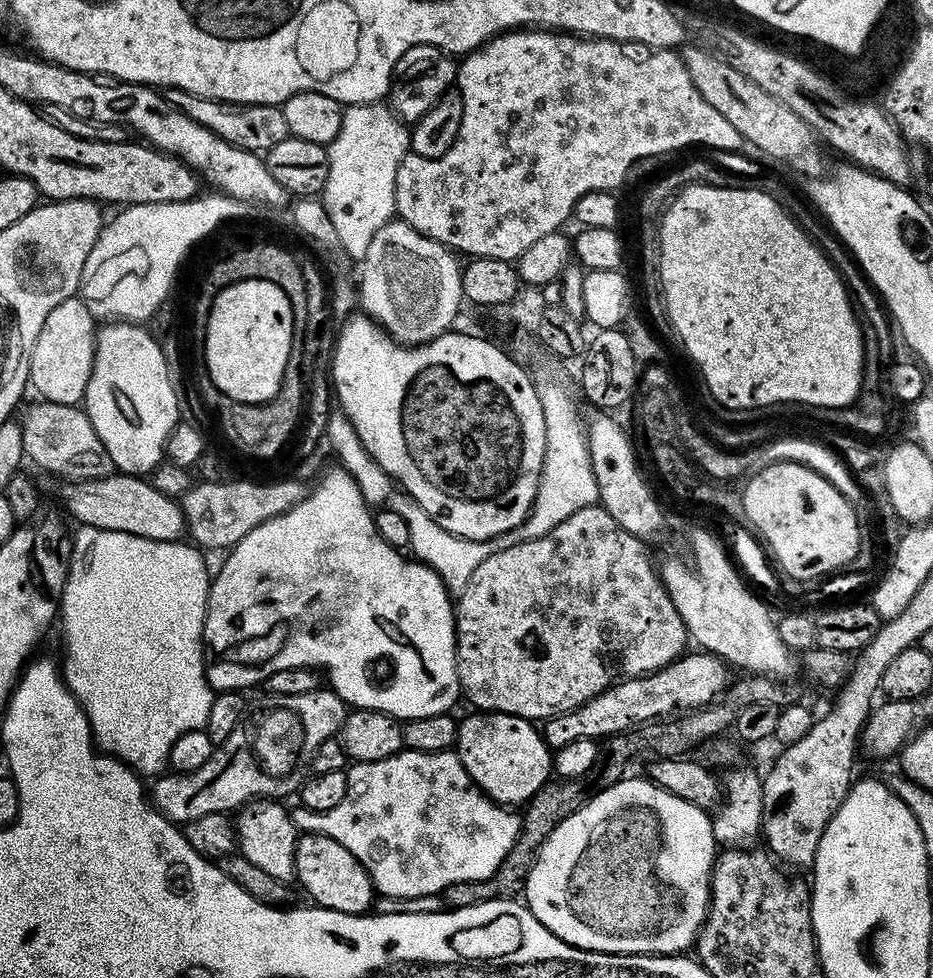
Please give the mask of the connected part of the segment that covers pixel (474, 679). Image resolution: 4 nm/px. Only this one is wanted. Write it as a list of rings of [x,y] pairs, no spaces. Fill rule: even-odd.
[[[592,503],[580,510],[574,510],[564,522],[546,533],[544,537],[518,542],[509,549],[500,550],[490,555],[470,575],[470,580],[454,600],[456,614],[456,669],[458,670],[458,682],[463,699],[472,703],[473,709],[482,712],[501,712],[502,714],[514,714],[533,722],[549,720],[551,716],[561,716],[564,712],[574,710],[590,698],[602,694],[613,684],[628,680],[632,676],[646,676],[649,672],[657,672],[659,668],[665,668],[668,664],[685,655],[689,647],[690,639],[682,618],[671,602],[671,596],[664,588],[660,580],[657,565],[648,557],[645,541],[637,536],[631,536],[610,514],[601,508],[599,503]]]

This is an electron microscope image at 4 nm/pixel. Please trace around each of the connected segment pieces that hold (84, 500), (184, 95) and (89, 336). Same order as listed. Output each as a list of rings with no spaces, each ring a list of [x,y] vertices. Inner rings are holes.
[[[111,474],[97,480],[61,483],[60,500],[77,520],[76,524],[121,531],[138,538],[179,541],[185,535],[183,507],[173,497],[156,490],[147,479],[127,474]]]
[[[169,88],[164,94],[167,101],[176,109],[182,110],[190,118],[194,118],[212,133],[218,134],[224,141],[246,149],[248,152],[265,152],[288,136],[288,127],[283,109],[275,104],[240,104],[227,100],[206,99],[204,96],[190,94],[181,88]]]
[[[79,295],[50,310],[50,318],[46,318],[46,326],[42,326],[42,334],[38,334],[38,342],[34,346],[30,377],[31,387],[40,391],[45,401],[83,401],[96,353],[97,331],[97,321]]]

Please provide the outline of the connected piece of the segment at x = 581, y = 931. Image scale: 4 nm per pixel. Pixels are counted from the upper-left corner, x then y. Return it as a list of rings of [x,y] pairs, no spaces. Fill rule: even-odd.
[[[623,778],[617,784],[598,792],[592,800],[582,805],[576,813],[570,814],[553,830],[537,854],[537,860],[529,872],[522,896],[534,918],[538,918],[538,922],[542,922],[546,930],[550,930],[562,942],[573,944],[587,952],[614,952],[622,956],[684,954],[695,945],[711,904],[712,868],[718,855],[718,845],[712,833],[712,816],[705,809],[670,794],[664,788],[659,788],[647,778],[630,779]]]

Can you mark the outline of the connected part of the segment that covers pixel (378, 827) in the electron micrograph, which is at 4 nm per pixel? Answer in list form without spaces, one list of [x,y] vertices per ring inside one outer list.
[[[401,750],[396,756],[378,762],[356,762],[347,769],[346,798],[334,810],[311,812],[296,806],[291,809],[292,821],[301,833],[321,832],[342,842],[354,858],[368,871],[372,887],[380,896],[416,899],[422,895],[437,895],[451,883],[484,880],[498,870],[519,836],[521,817],[511,807],[496,804],[481,792],[466,774],[455,751],[410,752]]]

